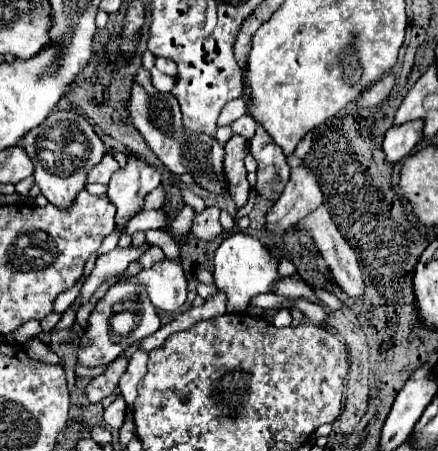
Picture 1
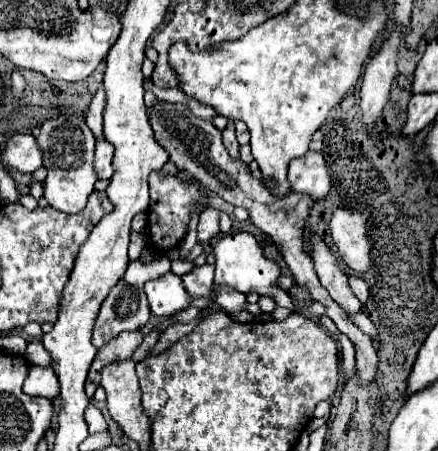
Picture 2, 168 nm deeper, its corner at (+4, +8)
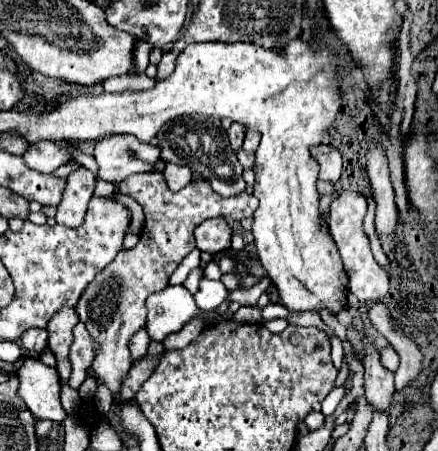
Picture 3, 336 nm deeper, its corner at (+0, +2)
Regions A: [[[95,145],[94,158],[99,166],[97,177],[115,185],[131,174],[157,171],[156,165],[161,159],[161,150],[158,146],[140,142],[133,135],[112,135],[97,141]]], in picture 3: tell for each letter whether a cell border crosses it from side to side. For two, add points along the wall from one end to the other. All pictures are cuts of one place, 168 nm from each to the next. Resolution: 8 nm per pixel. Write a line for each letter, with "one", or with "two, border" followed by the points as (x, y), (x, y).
A: one

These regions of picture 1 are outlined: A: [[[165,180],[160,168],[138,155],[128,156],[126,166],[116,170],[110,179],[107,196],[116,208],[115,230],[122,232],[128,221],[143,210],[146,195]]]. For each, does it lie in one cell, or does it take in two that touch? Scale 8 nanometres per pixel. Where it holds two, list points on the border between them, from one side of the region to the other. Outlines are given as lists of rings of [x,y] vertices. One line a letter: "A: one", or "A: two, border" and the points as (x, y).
A: one

